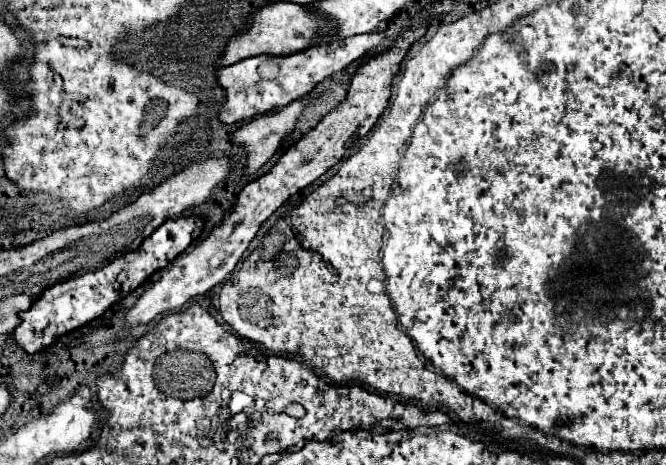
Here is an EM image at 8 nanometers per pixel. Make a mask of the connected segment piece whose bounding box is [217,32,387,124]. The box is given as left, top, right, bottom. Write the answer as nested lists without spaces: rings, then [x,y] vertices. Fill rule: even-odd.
[[[371,32],[335,40],[327,46],[311,46],[311,50],[305,50],[303,54],[291,54],[291,56],[261,54],[245,58],[233,66],[225,66],[217,72],[217,80],[227,92],[227,102],[219,114],[219,120],[225,124],[235,124],[239,120],[265,114],[275,108],[283,108],[287,106],[287,102],[307,96],[327,76],[345,70],[349,64],[363,58],[369,50],[375,50],[385,38],[387,38],[385,32]]]

